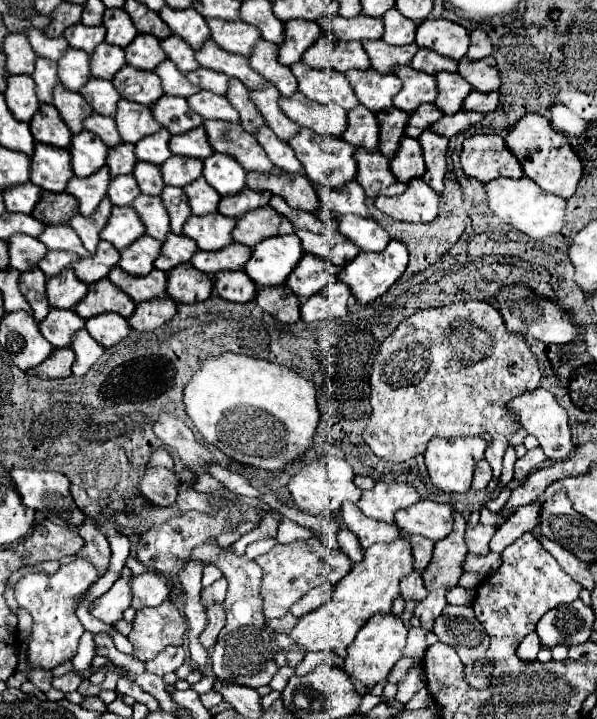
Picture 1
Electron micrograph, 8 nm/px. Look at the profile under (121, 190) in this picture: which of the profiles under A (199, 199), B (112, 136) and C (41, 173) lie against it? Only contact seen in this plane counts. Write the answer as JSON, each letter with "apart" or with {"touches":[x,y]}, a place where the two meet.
{"A":"apart","B":"apart","C":"apart"}

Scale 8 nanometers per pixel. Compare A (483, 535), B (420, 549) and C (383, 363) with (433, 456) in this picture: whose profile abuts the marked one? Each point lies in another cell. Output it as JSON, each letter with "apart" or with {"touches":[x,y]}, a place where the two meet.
{"A":"apart","B":"apart","C":{"touches":[448,438]}}

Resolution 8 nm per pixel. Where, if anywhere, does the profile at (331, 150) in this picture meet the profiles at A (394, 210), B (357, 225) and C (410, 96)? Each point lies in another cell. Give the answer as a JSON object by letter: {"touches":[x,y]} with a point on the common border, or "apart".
{"A":"apart","B":"apart","C":"apart"}

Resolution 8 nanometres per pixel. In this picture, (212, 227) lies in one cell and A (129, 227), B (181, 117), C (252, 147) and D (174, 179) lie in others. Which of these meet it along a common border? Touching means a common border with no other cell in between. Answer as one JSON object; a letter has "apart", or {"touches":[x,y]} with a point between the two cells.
{"A":"apart","B":"apart","C":"apart","D":"apart"}

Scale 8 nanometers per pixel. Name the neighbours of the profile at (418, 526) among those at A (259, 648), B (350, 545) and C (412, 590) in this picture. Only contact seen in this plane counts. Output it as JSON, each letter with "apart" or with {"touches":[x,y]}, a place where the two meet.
{"A":"apart","B":"apart","C":"apart"}

